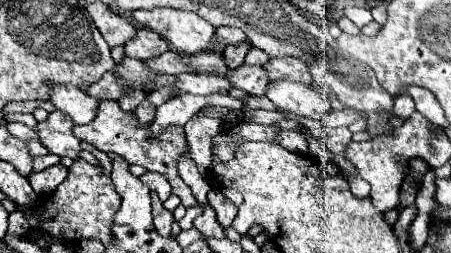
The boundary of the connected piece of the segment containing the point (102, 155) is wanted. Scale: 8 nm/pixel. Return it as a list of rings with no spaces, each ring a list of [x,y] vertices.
[[[84,144],[86,146],[86,150],[90,150],[92,152],[92,156],[100,162],[100,168],[102,168],[102,174],[106,174],[106,176],[110,176],[112,172],[112,164],[110,157],[106,152],[100,152],[100,150],[96,150],[96,148],[92,148],[90,144]]]

